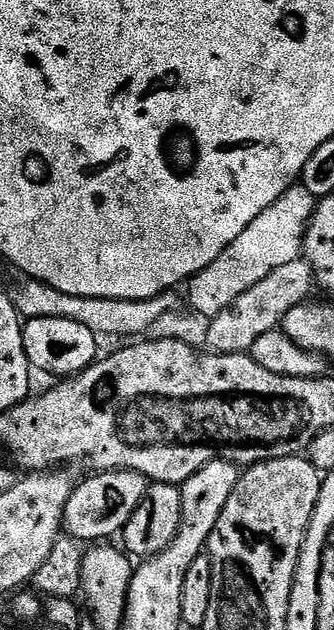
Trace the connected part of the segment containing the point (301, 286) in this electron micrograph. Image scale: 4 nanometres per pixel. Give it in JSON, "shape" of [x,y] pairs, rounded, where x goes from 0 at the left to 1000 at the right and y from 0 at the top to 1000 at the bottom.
{"shape":[[[898,408],[886,414],[838,421],[775,451],[743,459],[740,465],[722,467],[692,487],[632,505],[617,525],[620,552],[644,562],[746,559],[772,535],[823,524],[874,489],[931,470],[925,465],[940,459],[940,448],[940,433],[913,410]]]}

